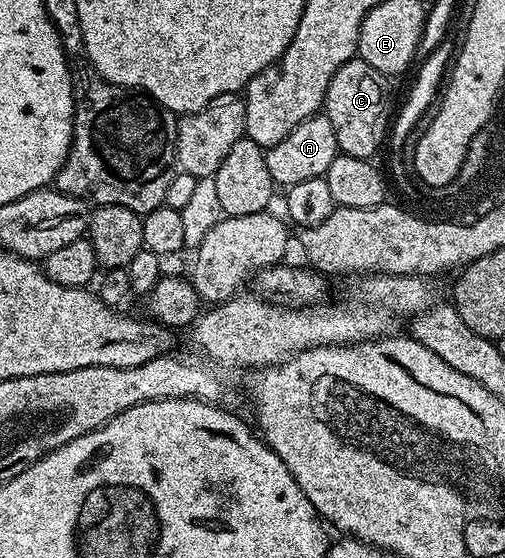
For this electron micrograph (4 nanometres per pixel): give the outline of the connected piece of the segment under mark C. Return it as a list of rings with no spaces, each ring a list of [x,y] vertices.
[[[352,59],[346,61],[329,79],[327,94],[323,100],[322,112],[326,113],[333,132],[337,135],[339,151],[345,157],[374,158],[374,153],[388,140],[389,126],[393,121],[391,111],[392,82],[377,67]]]

